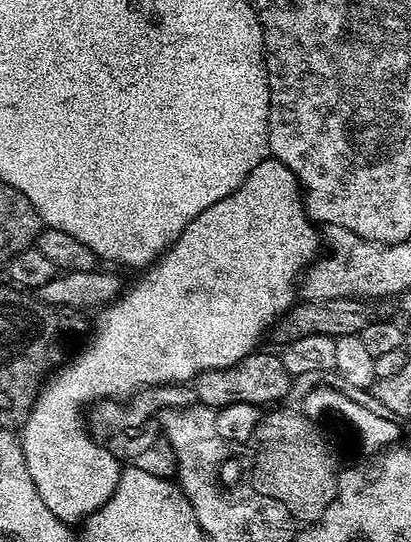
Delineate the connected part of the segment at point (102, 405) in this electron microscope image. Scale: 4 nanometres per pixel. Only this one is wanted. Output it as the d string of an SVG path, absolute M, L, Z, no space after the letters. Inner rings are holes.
M163 385L157 389L146 389L141 393L135 394L129 400L127 407L121 407L118 401L102 401L93 408L94 415L106 427L93 428L92 434L99 443L103 444L111 453L117 455L119 460L129 461L133 466L150 471L154 475L165 476L166 470L171 470L172 463L169 458L162 459L162 451L146 435L138 435L135 439L129 439L128 436L122 435L129 427L138 427L141 423L146 423L150 419L150 414L158 413L163 408L169 408L177 404L178 398L182 395L183 388L178 385ZM98 407L98 408L97 408ZM130 459L130 460L126 460Z

